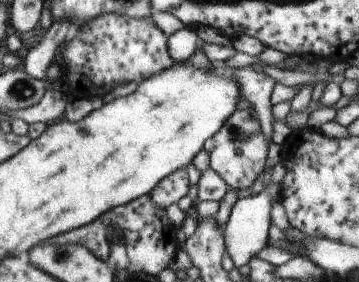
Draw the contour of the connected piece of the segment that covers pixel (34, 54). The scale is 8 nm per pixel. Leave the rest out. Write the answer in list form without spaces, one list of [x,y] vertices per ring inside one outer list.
[[[54,20],[38,44],[24,54],[24,72],[33,78],[46,80],[47,68],[54,63],[56,50],[60,49],[70,22]]]

